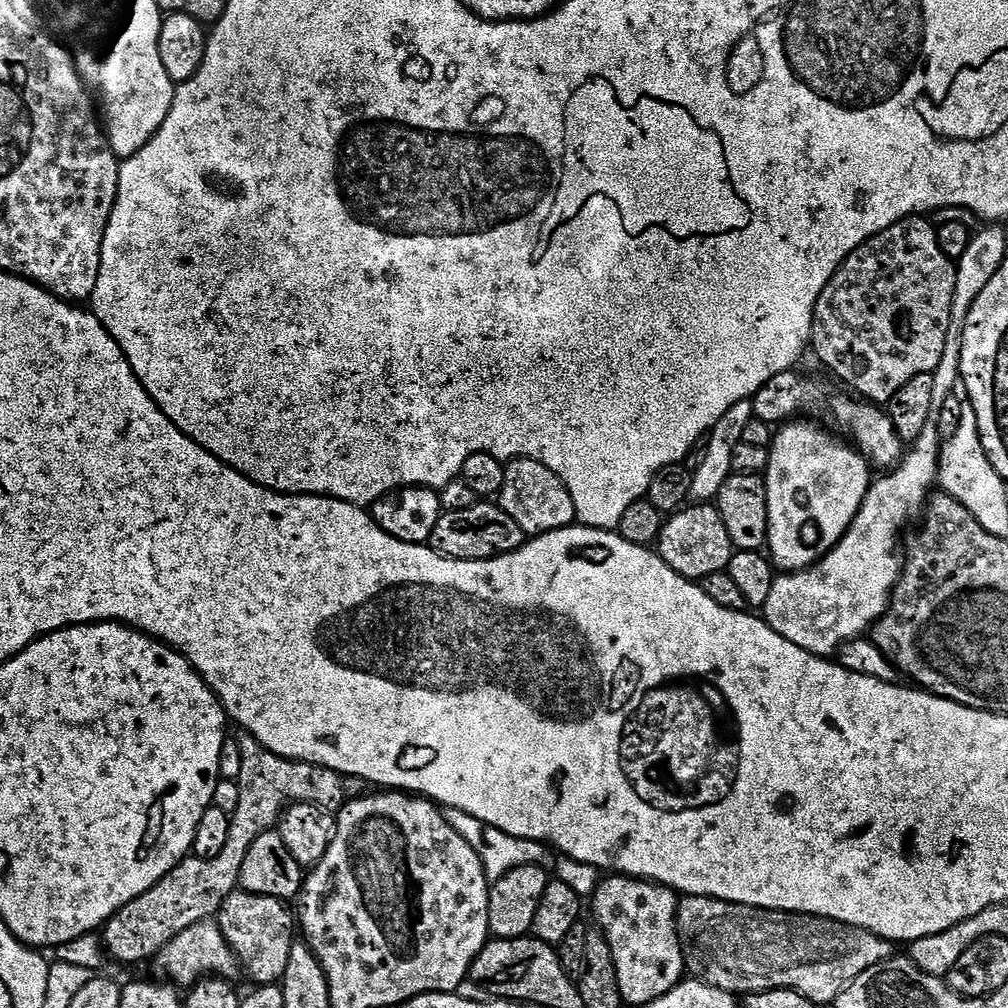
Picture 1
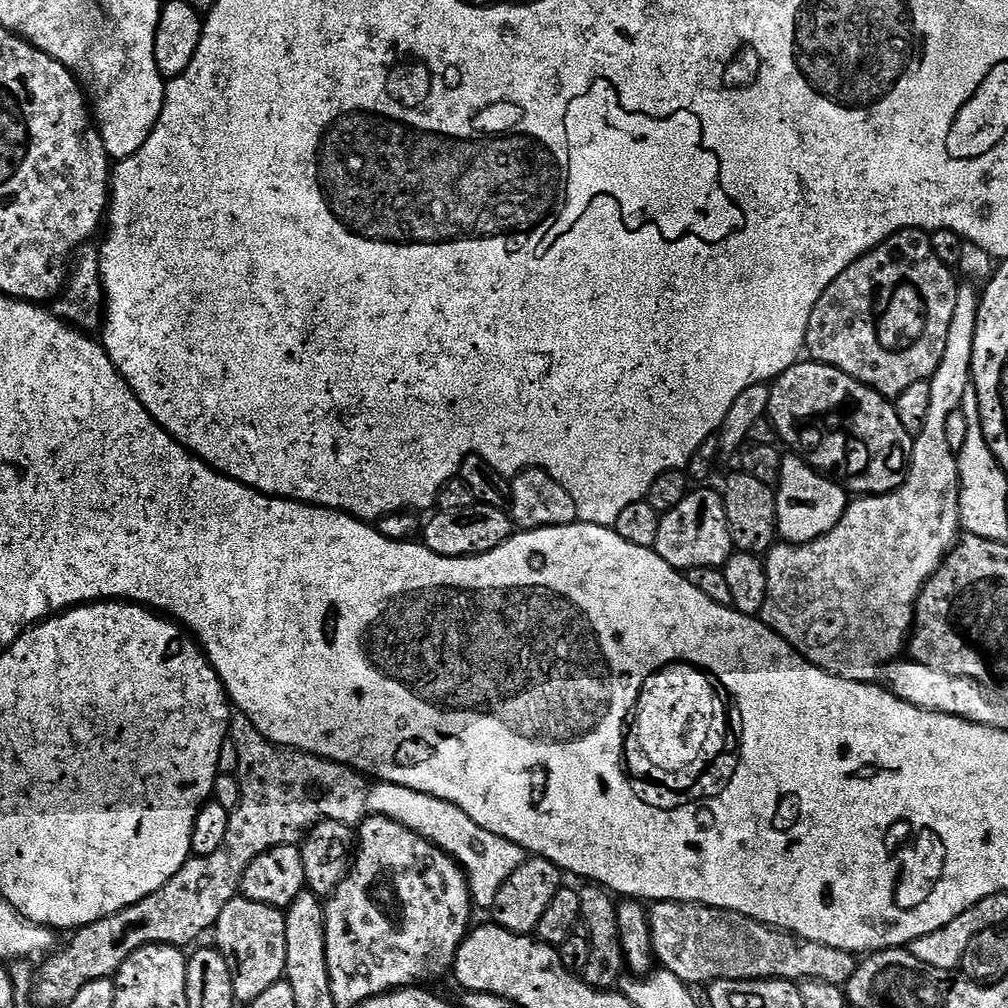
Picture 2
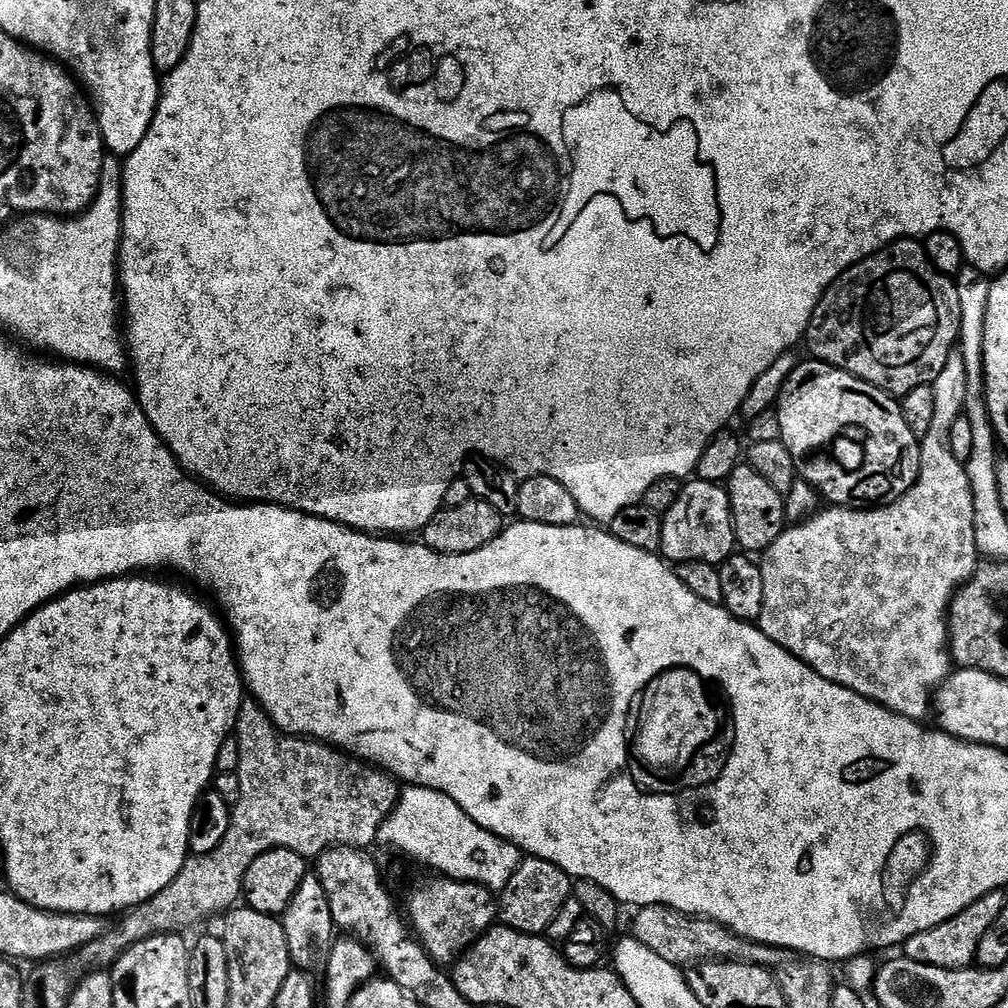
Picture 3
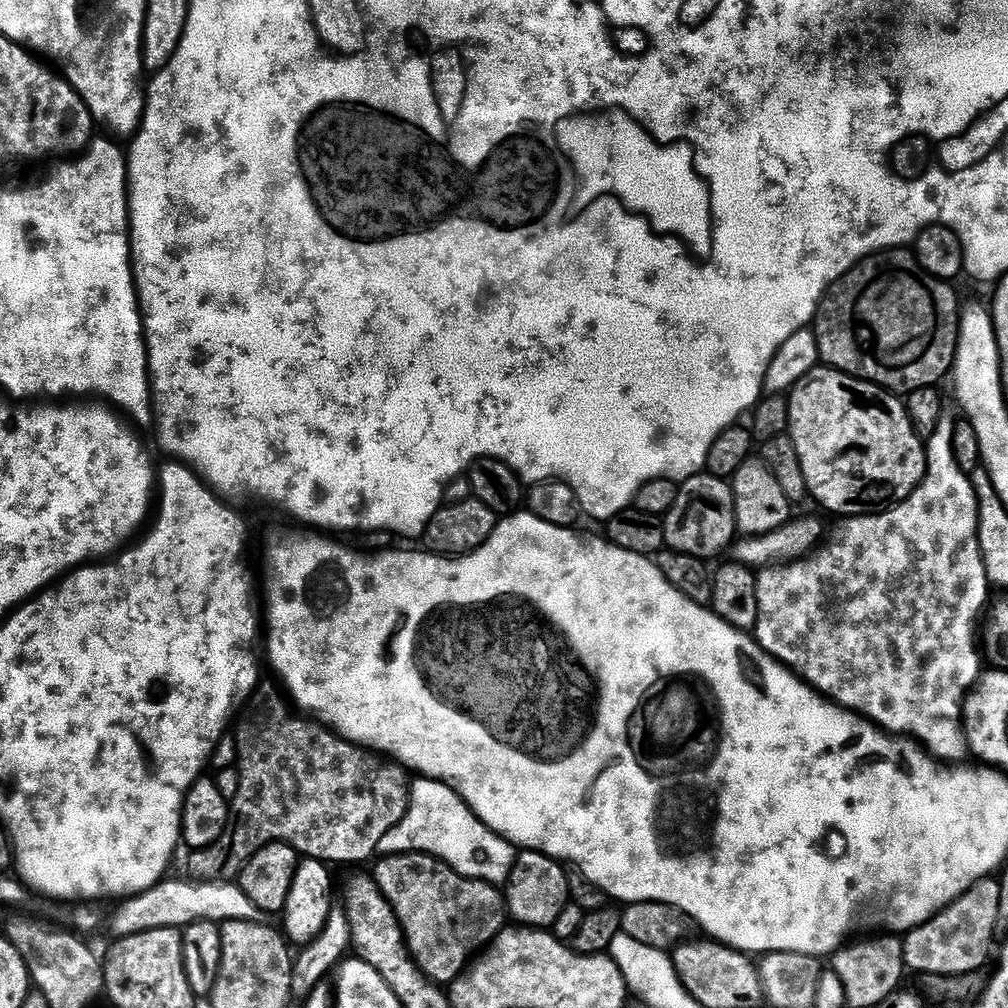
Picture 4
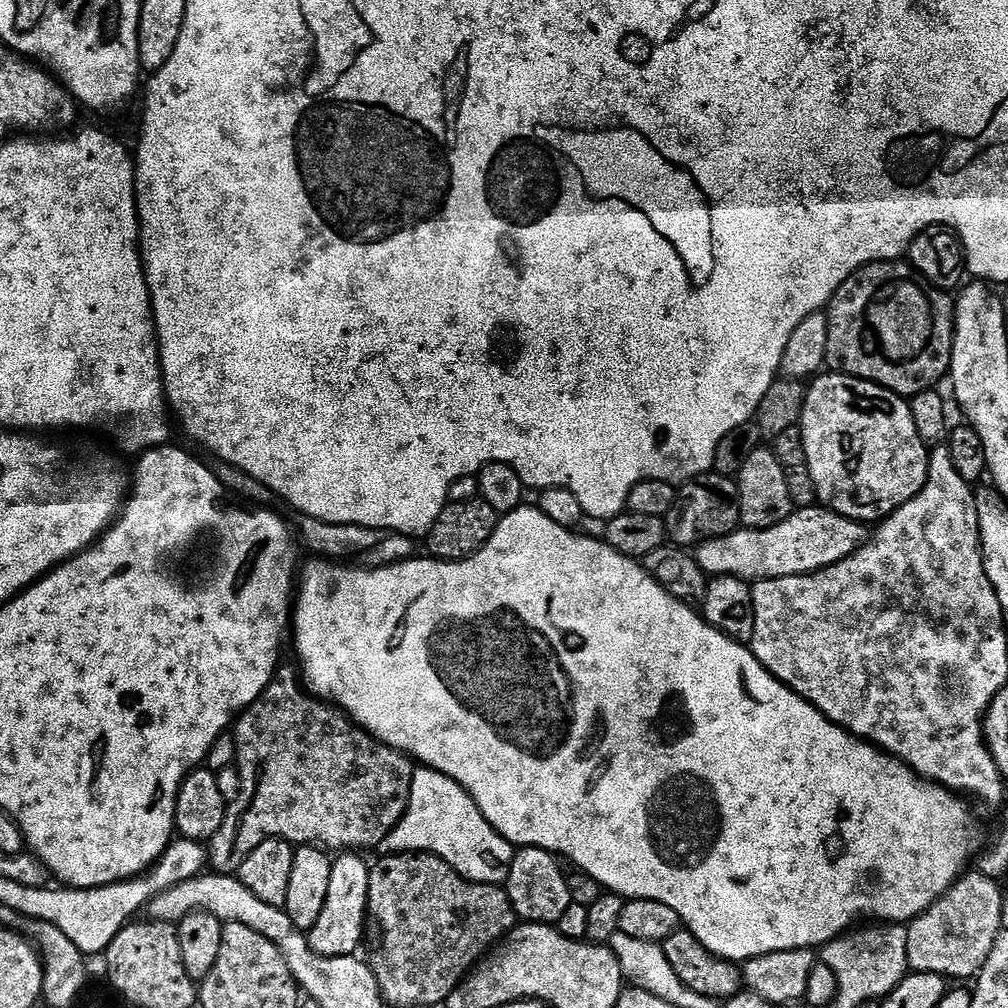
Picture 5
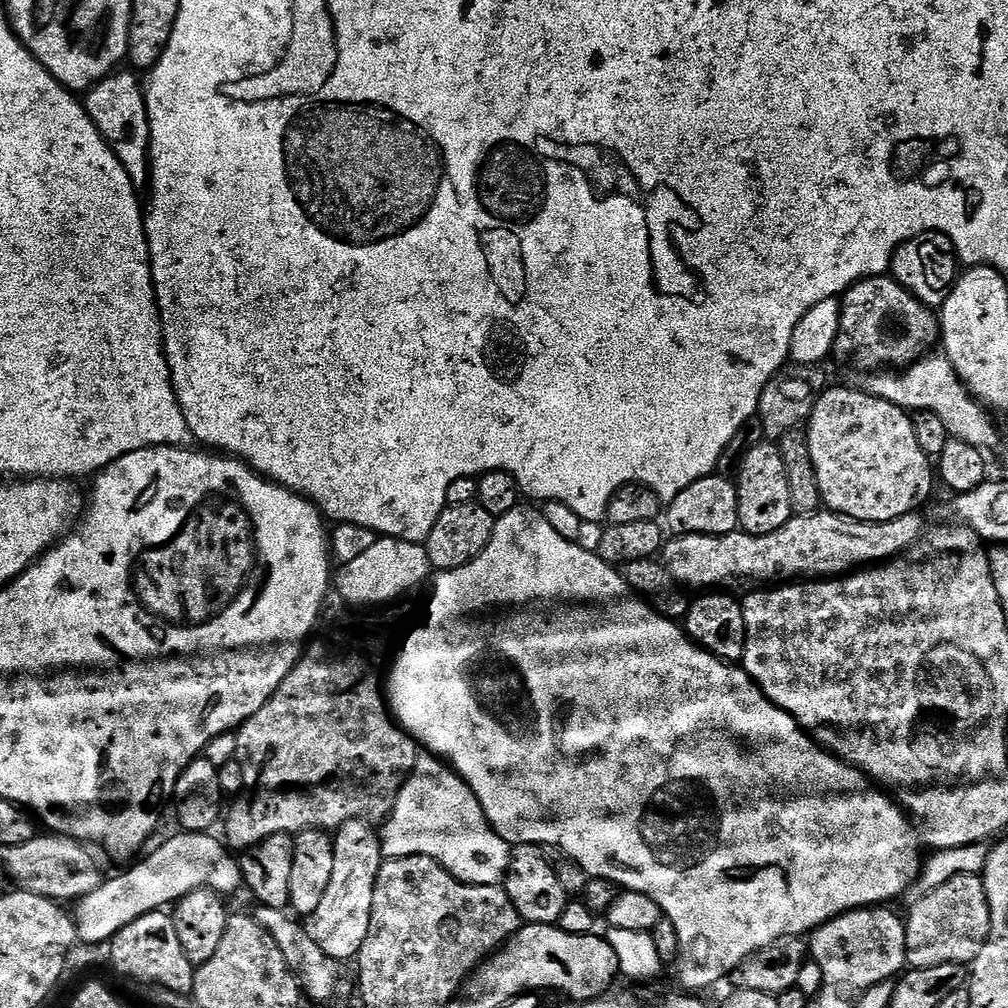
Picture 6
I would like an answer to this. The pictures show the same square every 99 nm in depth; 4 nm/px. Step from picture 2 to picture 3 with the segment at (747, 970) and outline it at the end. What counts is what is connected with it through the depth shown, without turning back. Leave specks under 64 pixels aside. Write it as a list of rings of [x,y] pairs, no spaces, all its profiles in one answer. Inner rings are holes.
[[[645,904],[632,920],[631,935],[642,946],[654,950],[658,958],[677,966],[692,966],[703,961],[740,961],[746,964],[779,966],[785,963],[783,948],[771,948],[769,944],[754,944],[737,932],[730,932],[717,920],[705,920],[667,908],[665,904]]]

